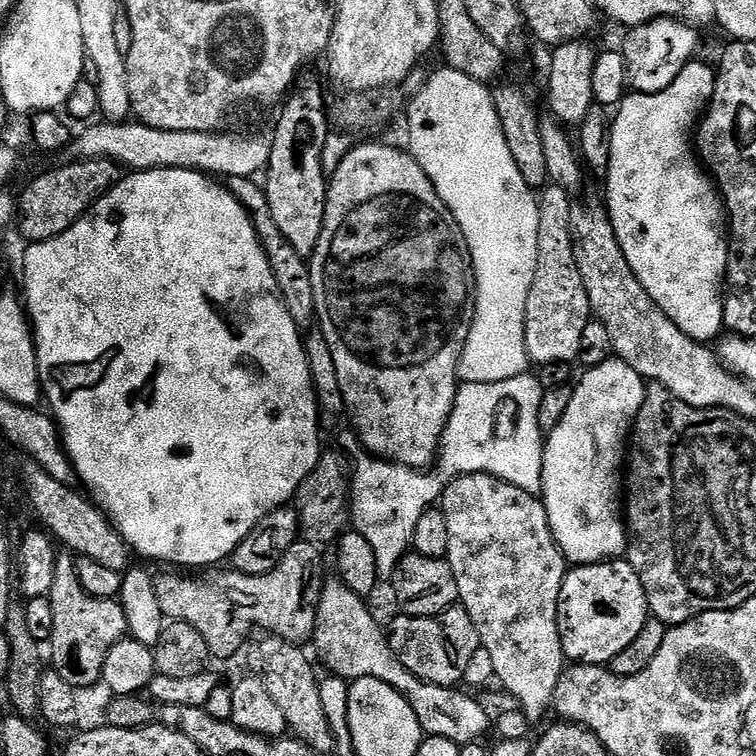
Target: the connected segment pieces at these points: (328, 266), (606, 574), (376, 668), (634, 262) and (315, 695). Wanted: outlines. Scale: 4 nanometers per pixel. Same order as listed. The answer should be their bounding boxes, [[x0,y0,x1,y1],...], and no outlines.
[[310,144,474,470],[558,559,650,665],[314,578,490,746],[606,62,728,342],[247,634,336,754]]

